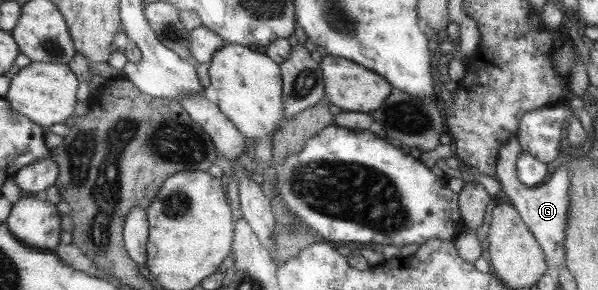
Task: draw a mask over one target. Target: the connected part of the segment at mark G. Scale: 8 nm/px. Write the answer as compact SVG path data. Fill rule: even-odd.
M515 136L502 145L498 152L495 179L503 194L509 199L509 204L522 214L523 221L526 222L530 232L541 246L542 252L546 253L547 270L553 272L555 268L564 265L563 259L566 257L566 227L569 224L570 213L569 167L565 164L553 171L553 175L545 183L535 187L527 187L519 183L518 173L515 169L515 162L521 151Z

